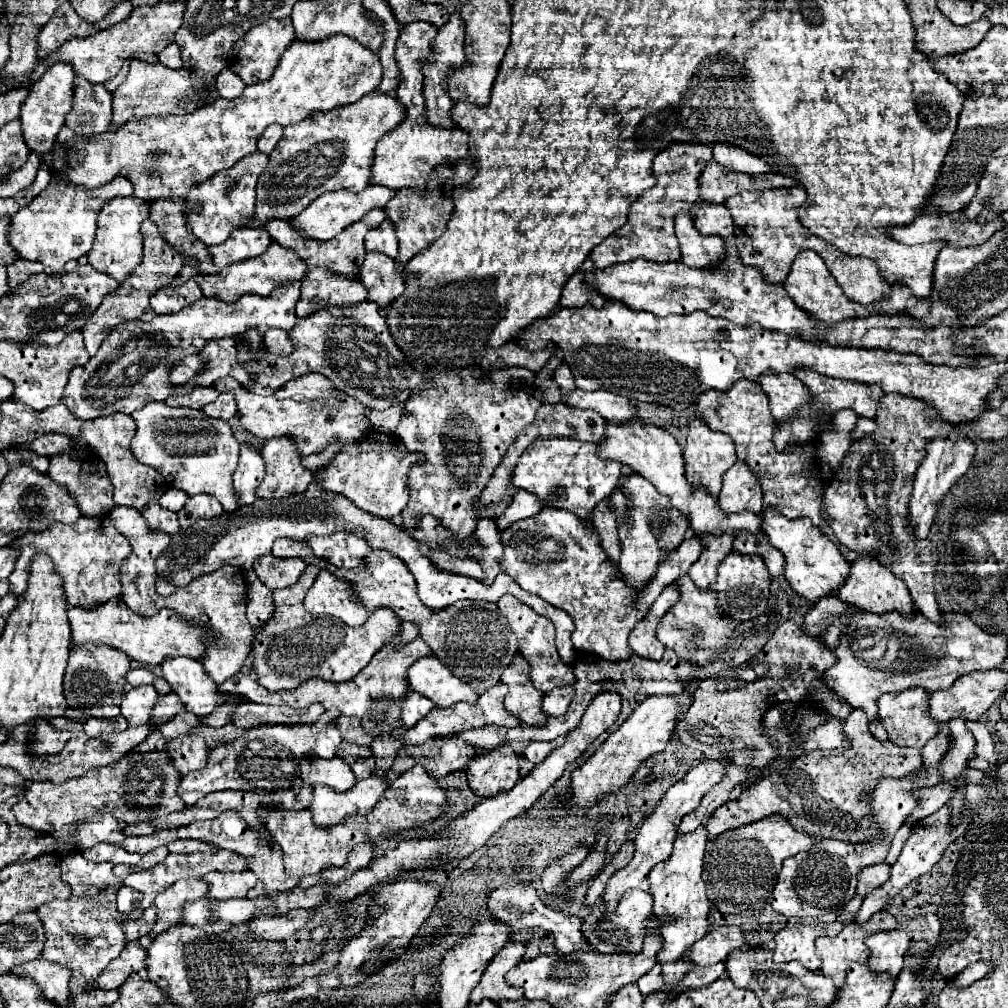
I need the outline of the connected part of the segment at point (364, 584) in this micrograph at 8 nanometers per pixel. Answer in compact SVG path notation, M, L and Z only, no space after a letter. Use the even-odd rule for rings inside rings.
M374 550L366 556L364 568L344 570L330 568L338 578L346 578L356 586L360 602L366 610L376 612L378 608L390 608L402 622L418 624L420 636L438 656L438 660L450 668L454 676L466 682L500 682L502 670L510 664L516 652L516 636L510 632L510 624L506 624L506 616L502 616L498 604L480 602L480 600L458 600L452 606L442 610L432 610L422 604L416 590L416 580L410 574L408 566L392 556L386 550Z

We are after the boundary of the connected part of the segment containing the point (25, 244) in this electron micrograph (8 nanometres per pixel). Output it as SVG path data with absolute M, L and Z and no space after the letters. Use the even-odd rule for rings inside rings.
M54 176L48 188L42 190L22 210L18 210L16 216L10 220L8 240L20 258L40 260L44 266L58 272L64 268L66 262L86 256L92 248L98 226L98 212L102 210L102 204L106 204L106 200L112 200L114 196L124 196L132 192L134 188L124 176L118 176L110 184L104 184L94 190L84 190L82 186L76 188Z

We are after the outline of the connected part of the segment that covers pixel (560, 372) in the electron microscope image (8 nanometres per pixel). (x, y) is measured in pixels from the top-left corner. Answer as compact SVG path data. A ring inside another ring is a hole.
M562 364L562 366L554 372L552 378L554 378L554 382L558 384L558 388L560 388L562 394L566 394L566 392L574 392L574 390L576 390L574 376L572 376L572 372L570 372L570 368L568 368L566 364Z

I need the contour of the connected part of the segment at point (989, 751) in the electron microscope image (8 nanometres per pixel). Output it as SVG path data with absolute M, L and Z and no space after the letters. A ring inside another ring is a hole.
M982 720L968 722L968 730L974 734L976 744L978 744L974 760L970 760L970 768L978 768L982 772L996 772L998 766L1002 764L1002 760L998 758L996 744L992 740L990 730L986 728L986 724Z

